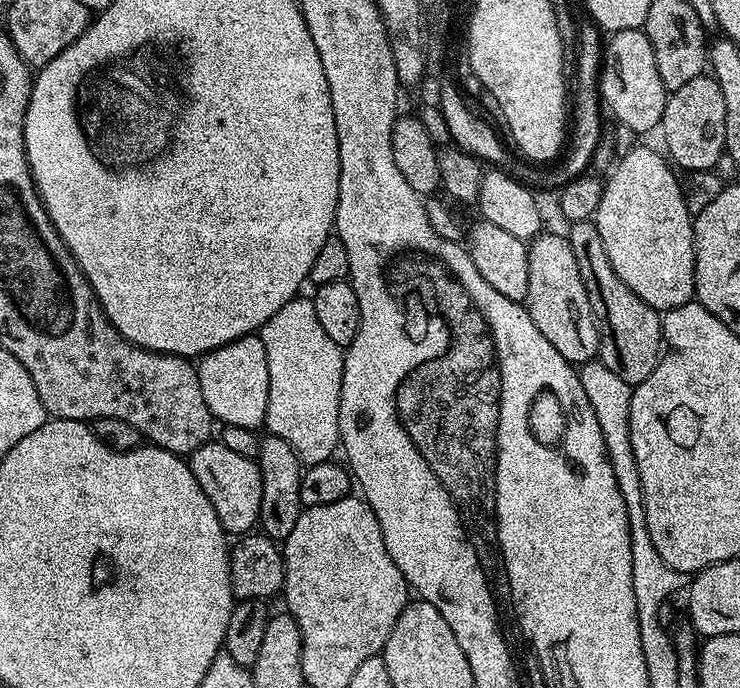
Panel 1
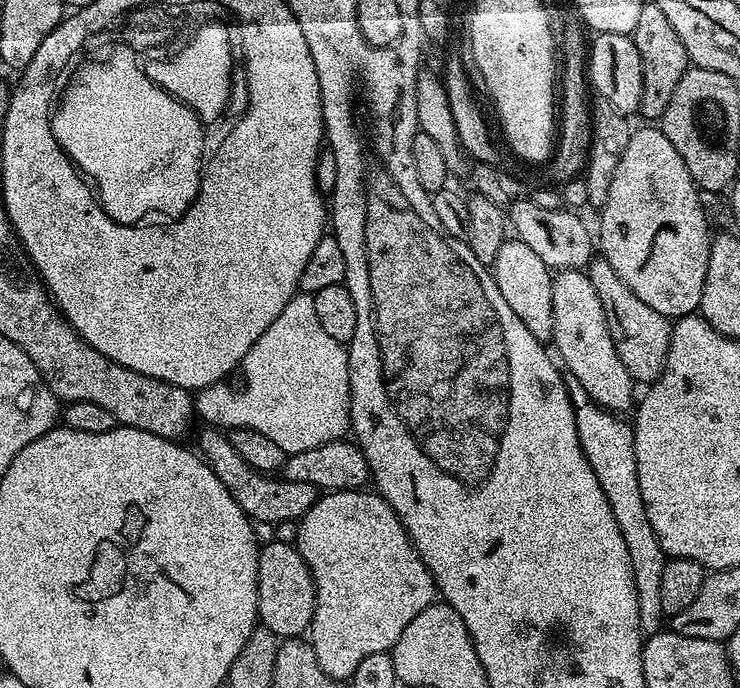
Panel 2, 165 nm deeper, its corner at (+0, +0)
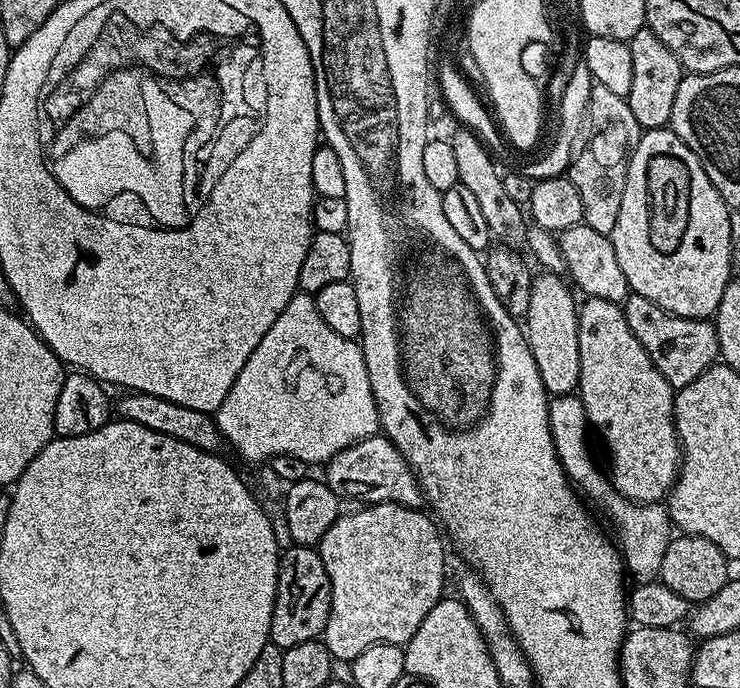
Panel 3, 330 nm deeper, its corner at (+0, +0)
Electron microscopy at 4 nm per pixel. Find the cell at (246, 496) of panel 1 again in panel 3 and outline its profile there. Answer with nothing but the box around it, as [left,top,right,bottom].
[326,434,425,508]

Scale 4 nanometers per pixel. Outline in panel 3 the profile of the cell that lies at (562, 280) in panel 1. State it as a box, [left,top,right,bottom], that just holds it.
[578,297,682,504]

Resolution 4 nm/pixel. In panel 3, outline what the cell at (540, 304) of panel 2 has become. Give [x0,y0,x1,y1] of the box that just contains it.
[523,271,580,398]

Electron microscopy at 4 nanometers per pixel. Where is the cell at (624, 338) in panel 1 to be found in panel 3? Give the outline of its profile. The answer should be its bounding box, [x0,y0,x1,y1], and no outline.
[622,294,720,390]

